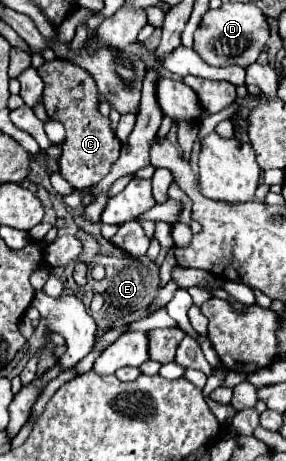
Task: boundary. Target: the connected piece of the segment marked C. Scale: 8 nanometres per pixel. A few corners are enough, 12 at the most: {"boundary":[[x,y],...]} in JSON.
{"boundary":[[44,61],[44,107],[66,129],[60,173],[96,185],[120,155],[96,83]]}

